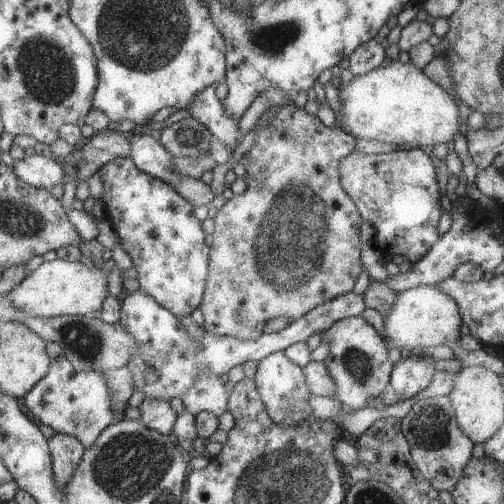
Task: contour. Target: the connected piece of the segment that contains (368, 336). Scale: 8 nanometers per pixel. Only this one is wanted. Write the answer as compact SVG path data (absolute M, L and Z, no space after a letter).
M361 315L351 316L334 323L326 332L330 352L323 360L335 382L334 400L343 407L358 411L367 402L388 391L391 384L393 365L388 359L388 344L382 336Z

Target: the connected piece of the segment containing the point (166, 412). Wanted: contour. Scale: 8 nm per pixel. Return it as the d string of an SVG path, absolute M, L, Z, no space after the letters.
M146 397L139 409L142 414L140 421L148 428L157 430L163 435L172 435L174 423L179 416L169 400Z

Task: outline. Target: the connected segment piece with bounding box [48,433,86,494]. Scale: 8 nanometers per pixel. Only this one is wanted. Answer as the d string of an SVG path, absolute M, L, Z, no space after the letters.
M54 433L52 437L48 438L48 442L53 458L54 478L64 494L65 488L86 449L72 435Z

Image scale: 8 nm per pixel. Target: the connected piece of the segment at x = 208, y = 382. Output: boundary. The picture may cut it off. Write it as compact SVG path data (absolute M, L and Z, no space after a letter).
M200 375L194 384L180 396L185 410L196 416L199 412L208 411L217 417L227 410L229 393L224 387L220 375Z

